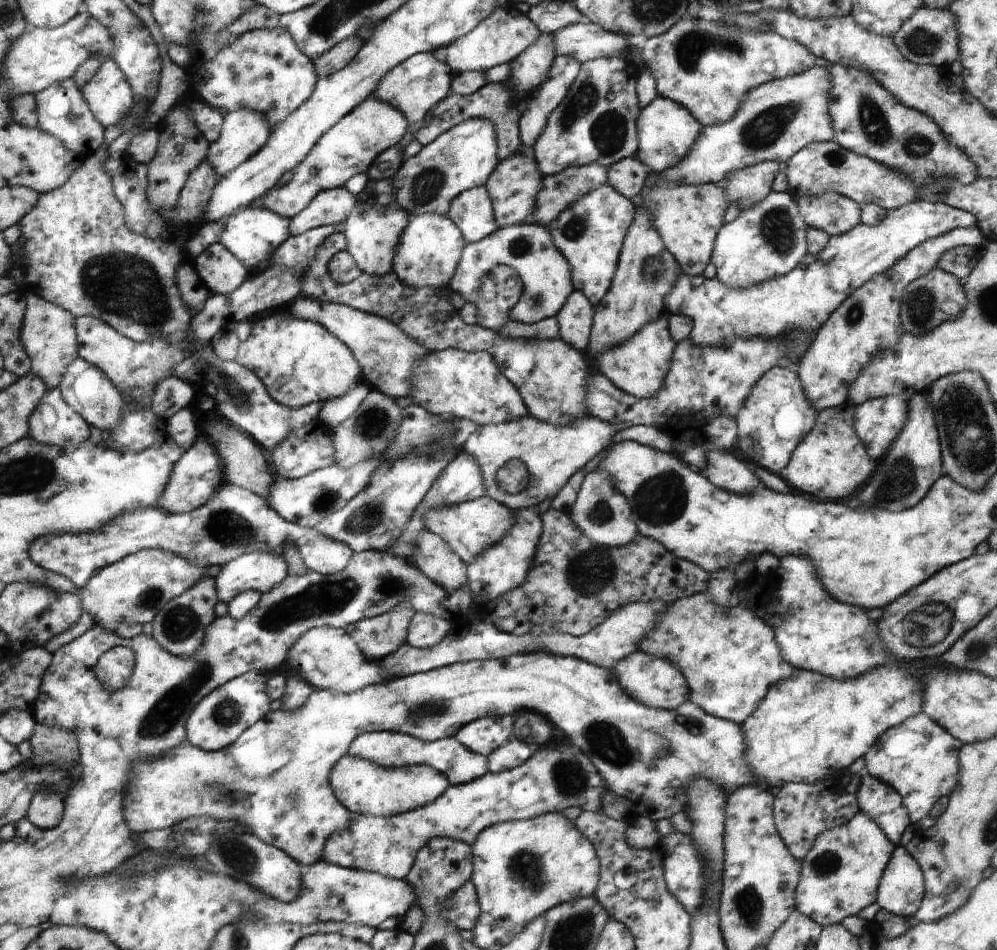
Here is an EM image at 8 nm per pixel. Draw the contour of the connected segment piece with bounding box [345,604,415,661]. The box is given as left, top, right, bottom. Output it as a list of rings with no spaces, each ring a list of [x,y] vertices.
[[[398,604],[388,613],[359,620],[349,624],[345,630],[366,656],[380,661],[407,642],[414,613],[408,604]]]

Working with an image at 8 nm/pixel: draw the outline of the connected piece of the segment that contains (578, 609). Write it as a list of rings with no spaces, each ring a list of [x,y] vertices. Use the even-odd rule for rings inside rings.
[[[550,507],[541,520],[544,530],[526,584],[488,603],[490,620],[498,630],[516,636],[566,633],[579,637],[626,604],[661,600],[668,605],[708,590],[710,572],[678,557],[657,540],[639,533],[626,546],[602,546],[590,542],[567,511]]]

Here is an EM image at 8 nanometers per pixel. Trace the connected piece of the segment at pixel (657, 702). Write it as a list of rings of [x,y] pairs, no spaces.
[[[636,650],[626,659],[614,664],[610,672],[616,676],[624,692],[640,704],[662,710],[674,710],[689,700],[689,683],[670,660]]]

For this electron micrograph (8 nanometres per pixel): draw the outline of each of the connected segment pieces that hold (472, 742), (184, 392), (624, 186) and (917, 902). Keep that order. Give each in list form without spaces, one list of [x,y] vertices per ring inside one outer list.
[[[483,716],[481,719],[473,720],[465,724],[455,736],[466,748],[473,750],[482,756],[489,756],[498,747],[504,746],[510,738],[512,716]]]
[[[176,376],[167,378],[164,382],[158,384],[158,390],[154,394],[154,406],[152,410],[160,418],[172,418],[176,412],[182,408],[190,406],[196,393],[192,388],[192,383],[178,378]]]
[[[626,157],[614,163],[608,172],[608,183],[625,197],[637,198],[645,191],[651,173],[646,164],[634,157]]]
[[[897,845],[897,850],[894,851],[893,858],[890,859],[889,866],[882,875],[877,894],[881,906],[890,909],[896,916],[908,918],[917,914],[924,898],[924,874],[918,862],[906,852],[905,847]]]

